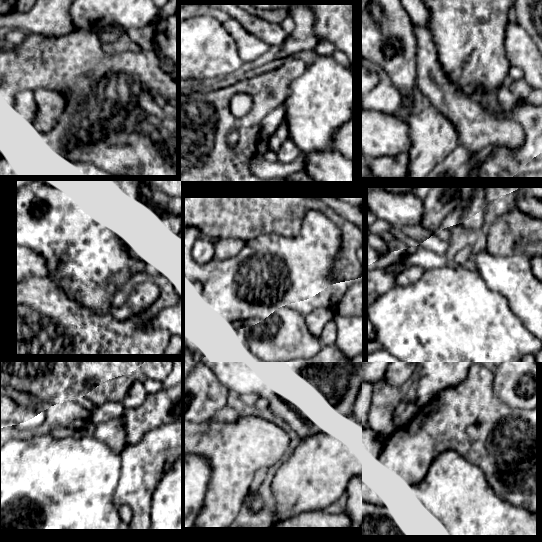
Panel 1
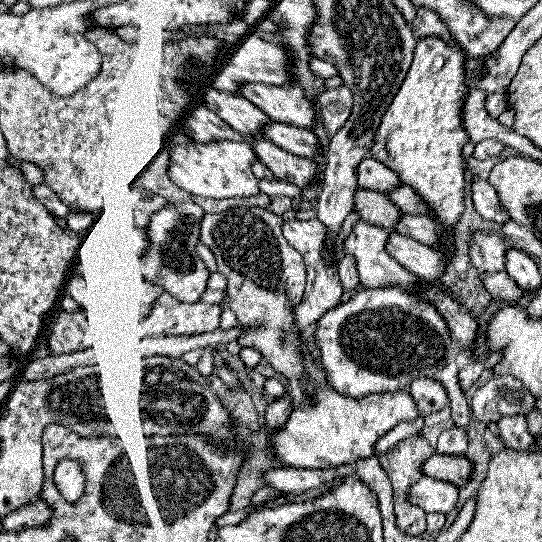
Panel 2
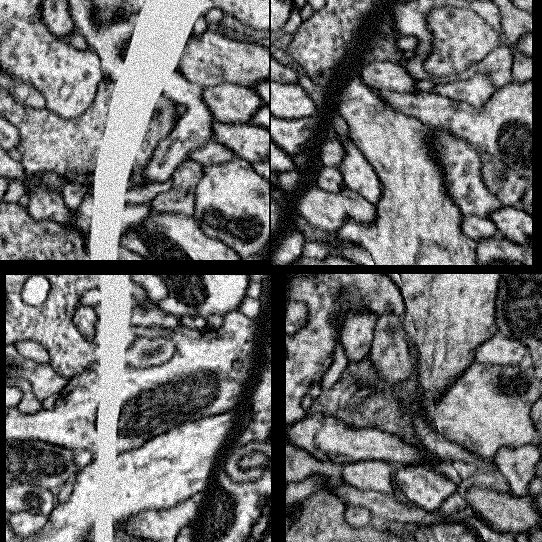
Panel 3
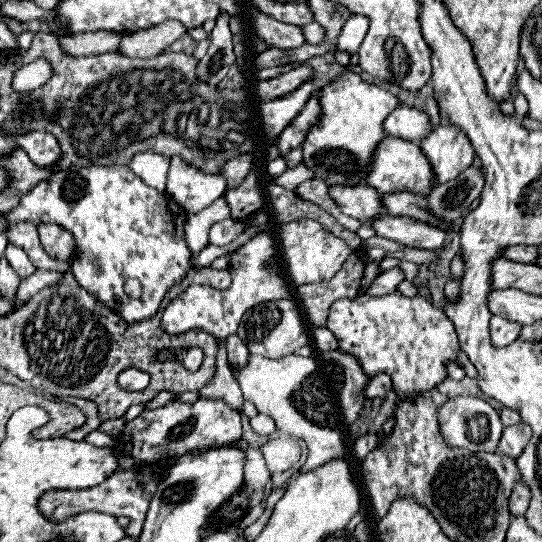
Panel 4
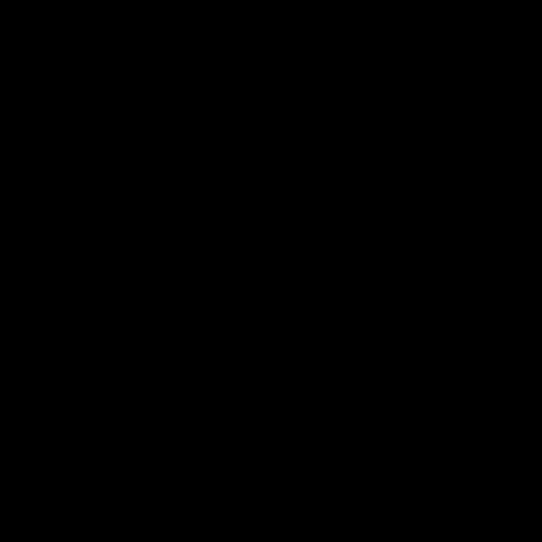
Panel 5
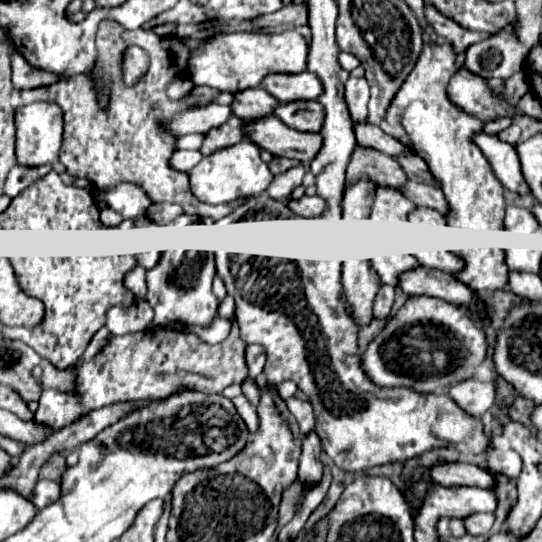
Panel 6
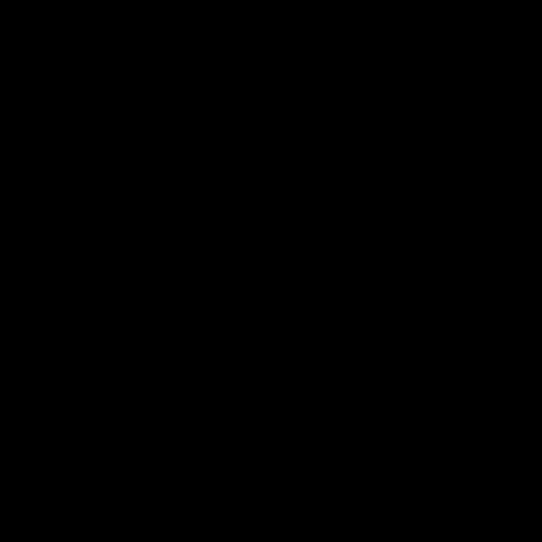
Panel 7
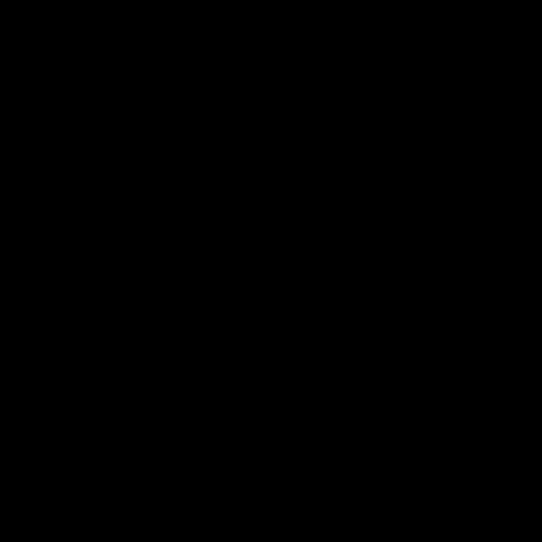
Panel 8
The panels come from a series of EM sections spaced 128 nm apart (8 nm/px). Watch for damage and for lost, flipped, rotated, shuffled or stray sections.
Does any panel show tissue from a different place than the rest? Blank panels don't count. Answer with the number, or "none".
none

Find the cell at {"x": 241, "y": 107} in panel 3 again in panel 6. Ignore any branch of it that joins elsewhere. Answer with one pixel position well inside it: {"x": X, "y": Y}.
{"x": 253, "y": 104}

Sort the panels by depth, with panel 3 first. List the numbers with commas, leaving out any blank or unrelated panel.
3, 6, 2, 1, 4

